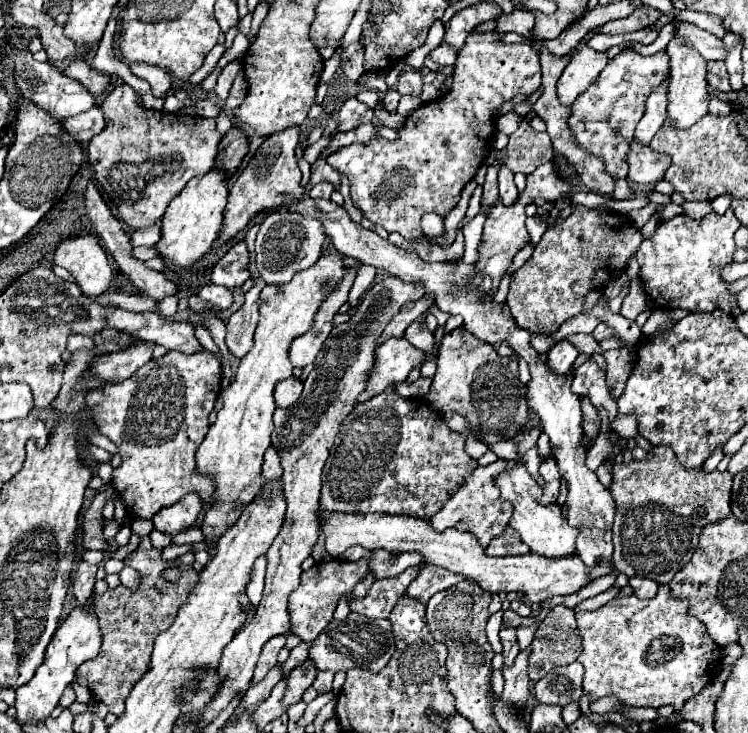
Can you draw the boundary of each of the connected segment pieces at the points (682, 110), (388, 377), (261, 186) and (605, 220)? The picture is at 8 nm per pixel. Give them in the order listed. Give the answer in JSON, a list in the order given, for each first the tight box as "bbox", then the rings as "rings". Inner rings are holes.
[{"bbox":[666,38,708,130],"rings":[[[682,38],[670,40],[666,48],[670,56],[670,76],[668,76],[668,108],[666,108],[666,122],[674,124],[678,130],[690,128],[708,112],[708,82],[706,82],[706,60],[692,48],[682,44]]]},{"bbox":[358,338,426,402],"rings":[[[390,338],[376,350],[376,372],[370,374],[366,390],[358,396],[358,402],[372,398],[374,394],[384,392],[390,384],[404,382],[408,372],[420,366],[426,358],[426,352],[412,346],[408,340]]]},{"bbox":[214,126,304,246],"rings":[[[290,126],[286,130],[280,130],[278,134],[270,134],[260,144],[256,154],[248,162],[248,166],[242,170],[240,178],[230,188],[228,206],[226,206],[226,212],[224,212],[224,224],[222,224],[220,236],[218,236],[214,246],[234,238],[242,228],[248,226],[248,222],[250,222],[250,218],[254,214],[268,212],[268,210],[278,210],[284,204],[300,200],[304,188],[300,186],[302,172],[298,168],[296,152],[294,152],[298,142],[300,142],[300,128],[298,126]],[[284,196],[288,196],[288,198],[284,198]]]},{"bbox":[508,206,642,334],"rings":[[[576,206],[576,210],[564,218],[552,222],[542,240],[536,244],[532,258],[512,274],[510,292],[508,292],[508,306],[512,316],[516,318],[516,324],[528,332],[544,332],[552,334],[566,318],[572,318],[582,312],[582,298],[592,290],[606,286],[610,278],[616,272],[622,272],[626,268],[628,256],[638,250],[642,242],[640,228],[628,218],[620,214],[598,214],[594,210],[588,210],[586,206]]]}]

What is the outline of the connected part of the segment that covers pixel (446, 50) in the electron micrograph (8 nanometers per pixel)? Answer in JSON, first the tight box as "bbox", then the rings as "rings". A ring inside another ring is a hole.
{"bbox":[430,44,456,66],"rings":[[[440,44],[438,48],[434,48],[432,52],[430,52],[431,59],[440,66],[454,66],[454,62],[456,62],[456,50],[452,50],[452,46],[444,46],[444,44]]]}

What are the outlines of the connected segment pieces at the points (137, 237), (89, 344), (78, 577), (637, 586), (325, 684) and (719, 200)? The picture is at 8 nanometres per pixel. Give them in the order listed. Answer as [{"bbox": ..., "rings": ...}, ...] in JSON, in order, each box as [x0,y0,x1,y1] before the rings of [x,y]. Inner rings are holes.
[{"bbox":[130,226,160,246],"rings":[[[150,226],[146,230],[136,230],[130,234],[132,246],[154,246],[160,240],[160,226]]]},{"bbox":[68,336,94,352],"rings":[[[70,336],[68,338],[68,346],[70,352],[78,352],[78,350],[92,350],[94,348],[94,340],[92,338],[84,338],[84,336]]]},{"bbox":[72,560,98,606],"rings":[[[78,560],[76,570],[72,572],[72,588],[74,588],[74,596],[80,606],[92,596],[94,582],[96,582],[96,570],[98,566],[90,566],[88,562]]]},{"bbox":[628,578,658,598],"rings":[[[628,578],[628,584],[634,588],[638,598],[652,598],[658,590],[658,582],[650,582],[650,578]]]},{"bbox":[314,672,334,694],"rings":[[[318,672],[318,676],[316,676],[316,680],[314,680],[314,690],[318,692],[318,694],[324,694],[324,692],[332,692],[332,678],[334,678],[334,674],[330,674],[330,672]]]},{"bbox":[711,194,732,215],"rings":[[[723,194],[714,199],[711,205],[714,212],[722,215],[730,208],[730,202],[732,202],[732,196],[730,194]]]}]

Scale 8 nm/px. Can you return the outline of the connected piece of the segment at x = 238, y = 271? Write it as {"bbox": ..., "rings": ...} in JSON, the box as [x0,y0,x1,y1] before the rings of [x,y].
{"bbox":[212,240,250,290],"rings":[[[240,240],[218,260],[218,264],[212,270],[212,282],[226,286],[230,290],[242,286],[250,278],[248,262],[250,262],[250,254],[246,242]]]}

